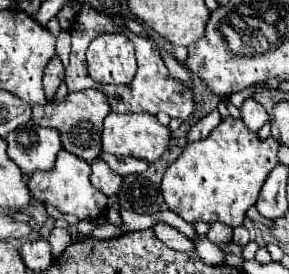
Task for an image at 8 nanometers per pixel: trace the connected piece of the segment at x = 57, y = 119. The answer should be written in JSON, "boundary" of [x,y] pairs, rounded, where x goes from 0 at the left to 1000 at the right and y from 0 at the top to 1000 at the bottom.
{"boundary":[[[284,328],[242,336],[215,372],[166,372],[152,387],[111,387],[111,445],[131,460],[173,460],[208,482],[215,540],[277,569],[298,591],[318,591],[346,569],[346,489],[353,438],[381,416],[374,350],[346,328]]]}

